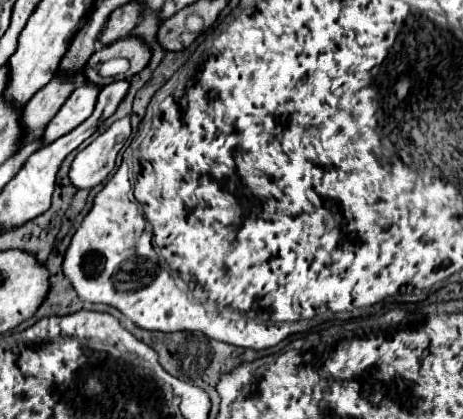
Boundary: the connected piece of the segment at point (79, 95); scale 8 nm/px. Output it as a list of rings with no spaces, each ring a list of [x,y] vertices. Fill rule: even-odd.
[[[81,85],[77,91],[73,91],[73,95],[69,95],[69,99],[65,101],[65,107],[61,107],[61,111],[45,127],[43,147],[57,141],[63,135],[67,135],[77,125],[81,125],[93,113],[97,95],[99,95],[97,87]]]

